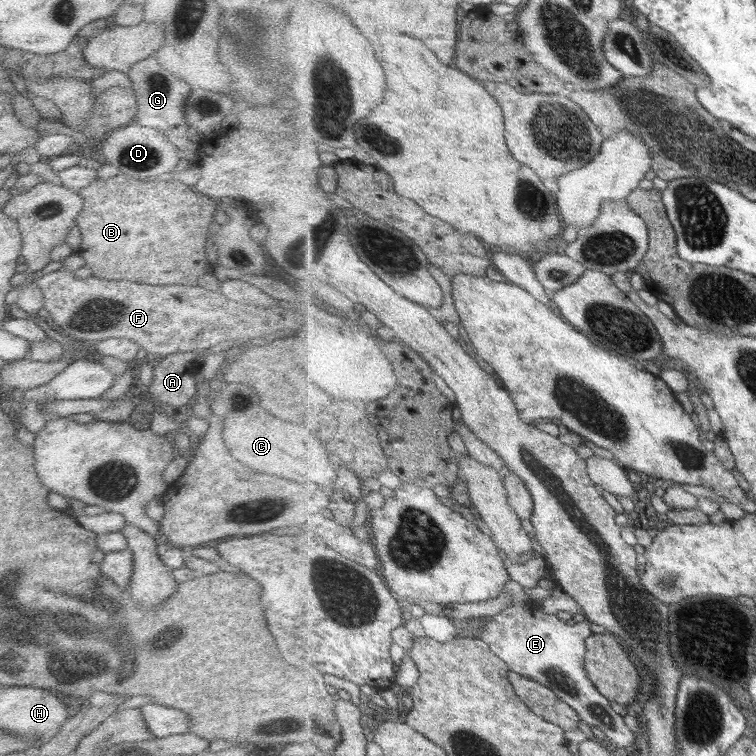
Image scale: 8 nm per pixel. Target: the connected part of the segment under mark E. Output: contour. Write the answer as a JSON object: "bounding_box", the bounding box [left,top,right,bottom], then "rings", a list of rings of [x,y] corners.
{"bounding_box":[482,603,635,749],"rings":[[[532,603],[507,606],[497,613],[483,630],[482,639],[508,664],[511,671],[553,690],[577,711],[583,722],[596,726],[617,746],[627,749],[635,742],[635,734],[623,722],[623,716],[611,708],[610,700],[599,692],[587,674],[586,640],[593,634],[587,618],[573,625],[567,624],[558,615],[543,612]]]}

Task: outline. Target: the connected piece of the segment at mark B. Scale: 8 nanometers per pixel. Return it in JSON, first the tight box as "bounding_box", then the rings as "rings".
{"bounding_box":[75,173,217,286],"rings":[[[121,173],[107,180],[97,177],[91,184],[79,188],[77,193],[81,195],[83,201],[75,219],[75,225],[81,236],[78,255],[83,258],[84,267],[90,276],[103,280],[131,280],[139,284],[195,286],[195,280],[203,274],[203,266],[208,263],[205,257],[208,230],[217,224],[215,220],[217,207],[213,205],[211,198],[177,181],[143,181]]]}

